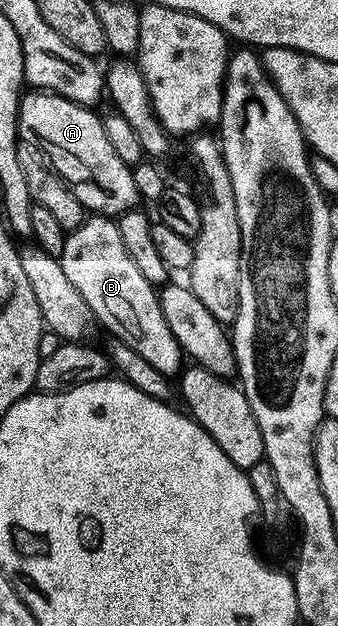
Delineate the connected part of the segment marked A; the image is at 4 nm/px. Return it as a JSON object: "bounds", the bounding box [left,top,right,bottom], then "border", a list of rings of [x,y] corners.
{"bounds":[20,91,139,219],"border":[[[29,91],[21,98],[20,140],[31,143],[31,147],[39,147],[49,168],[68,185],[75,199],[79,199],[79,203],[83,203],[90,214],[117,219],[122,213],[130,213],[132,209],[138,208],[139,196],[133,178],[134,170],[115,155],[105,130],[105,122],[97,115],[94,110],[84,109],[82,105],[71,103],[54,93]]]}

